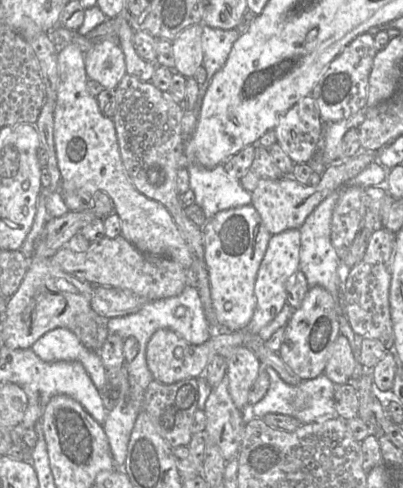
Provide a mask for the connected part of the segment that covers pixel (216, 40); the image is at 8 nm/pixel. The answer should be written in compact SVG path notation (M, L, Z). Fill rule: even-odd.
M202 26L202 66L207 72L206 80L211 80L213 75L223 67L239 36L240 33L236 28L224 30Z

